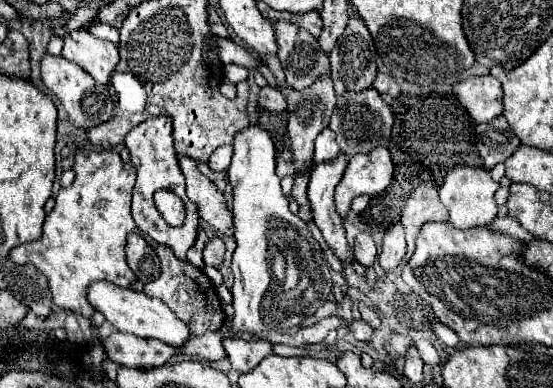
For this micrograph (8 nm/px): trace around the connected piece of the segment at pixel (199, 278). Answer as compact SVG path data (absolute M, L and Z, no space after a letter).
M152 241L150 245L156 249L160 257L162 271L158 279L144 285L143 292L150 297L164 301L190 327L190 333L200 335L206 331L218 331L224 323L224 313L222 313L222 305L220 305L220 299L216 297L212 281L188 261L176 259L172 249L168 249L166 245L160 245L156 241Z

